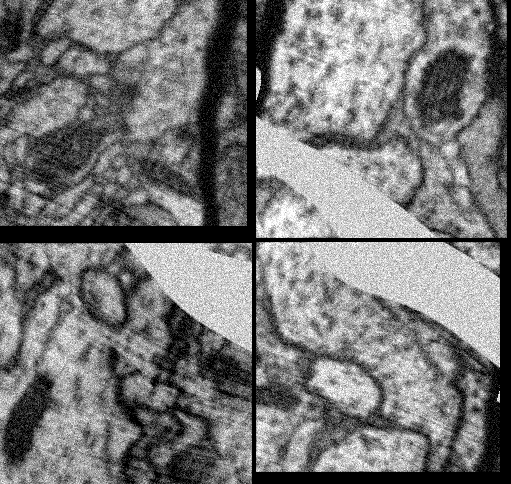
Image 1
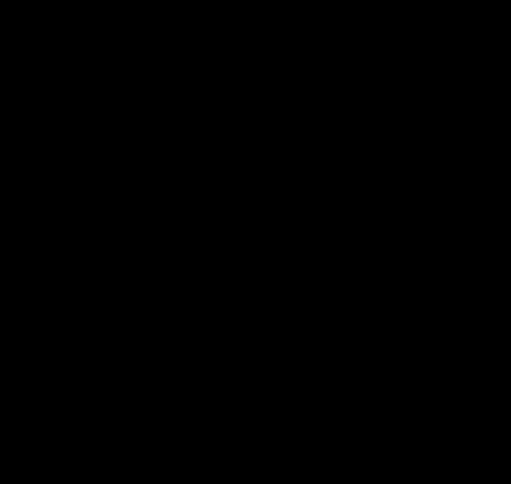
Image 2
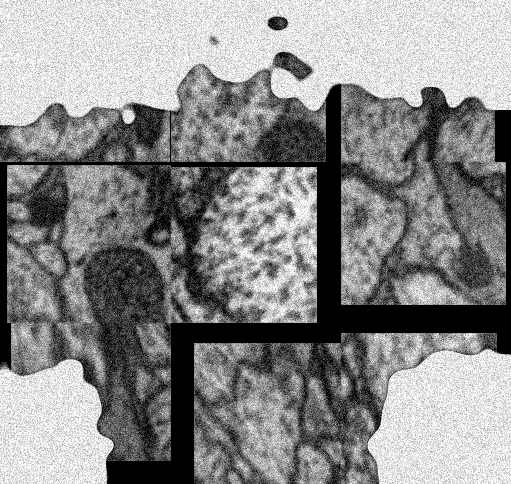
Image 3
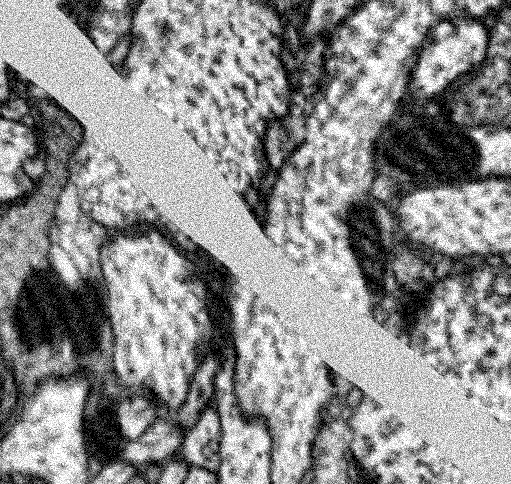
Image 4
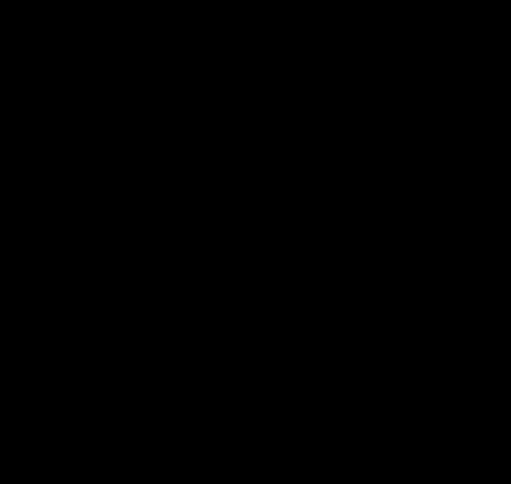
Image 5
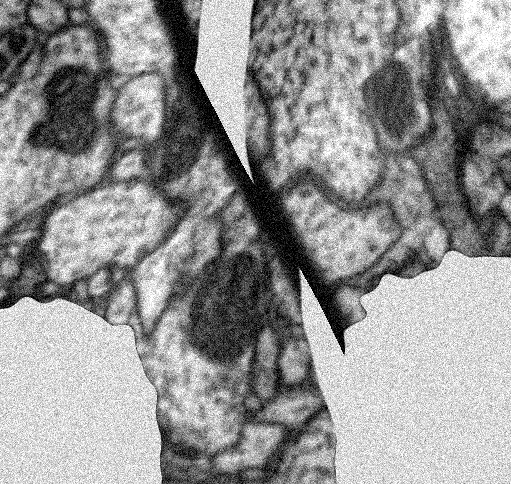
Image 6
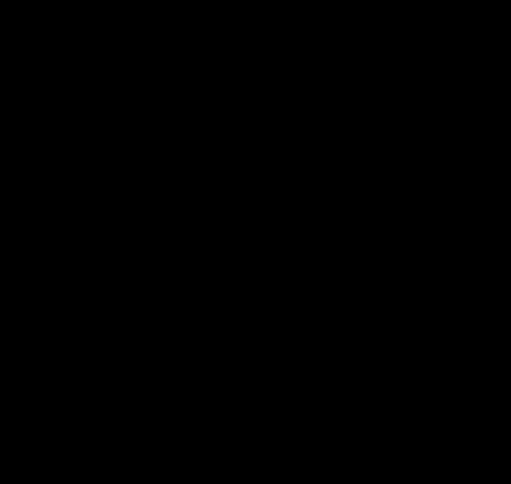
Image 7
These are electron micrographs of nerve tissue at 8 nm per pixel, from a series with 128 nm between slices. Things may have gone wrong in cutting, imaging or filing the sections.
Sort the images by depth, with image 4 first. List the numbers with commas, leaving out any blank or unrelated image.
4, 3, 6, 1

